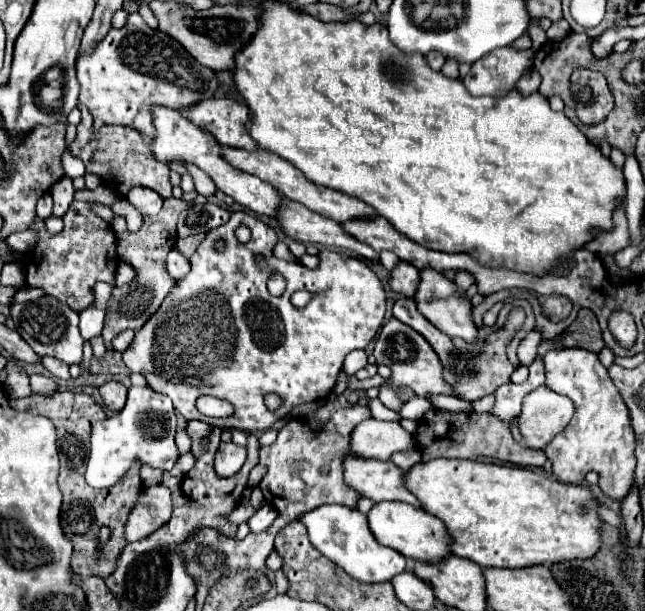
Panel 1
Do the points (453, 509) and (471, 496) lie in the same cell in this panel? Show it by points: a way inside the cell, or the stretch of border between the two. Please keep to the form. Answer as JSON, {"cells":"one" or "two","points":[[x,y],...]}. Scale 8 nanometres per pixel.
{"cells":"one","points":[[458,502]]}

